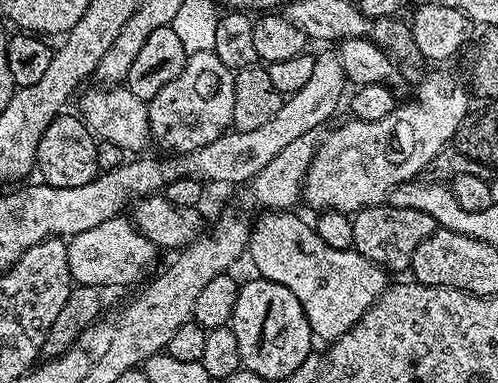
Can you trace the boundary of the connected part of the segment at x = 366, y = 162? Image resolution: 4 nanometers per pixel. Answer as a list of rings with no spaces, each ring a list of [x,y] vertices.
[[[436,73],[421,83],[420,101],[409,100],[407,103],[397,104],[396,109],[390,111],[390,115],[385,115],[383,119],[373,121],[348,119],[345,125],[338,126],[325,141],[323,138],[316,146],[316,154],[304,176],[303,204],[313,205],[316,211],[337,209],[340,213],[354,215],[367,205],[387,202],[388,195],[395,185],[419,178],[423,174],[420,172],[427,165],[431,166],[444,152],[449,142],[455,138],[458,127],[469,116],[470,93],[463,84],[461,85],[448,73]]]

